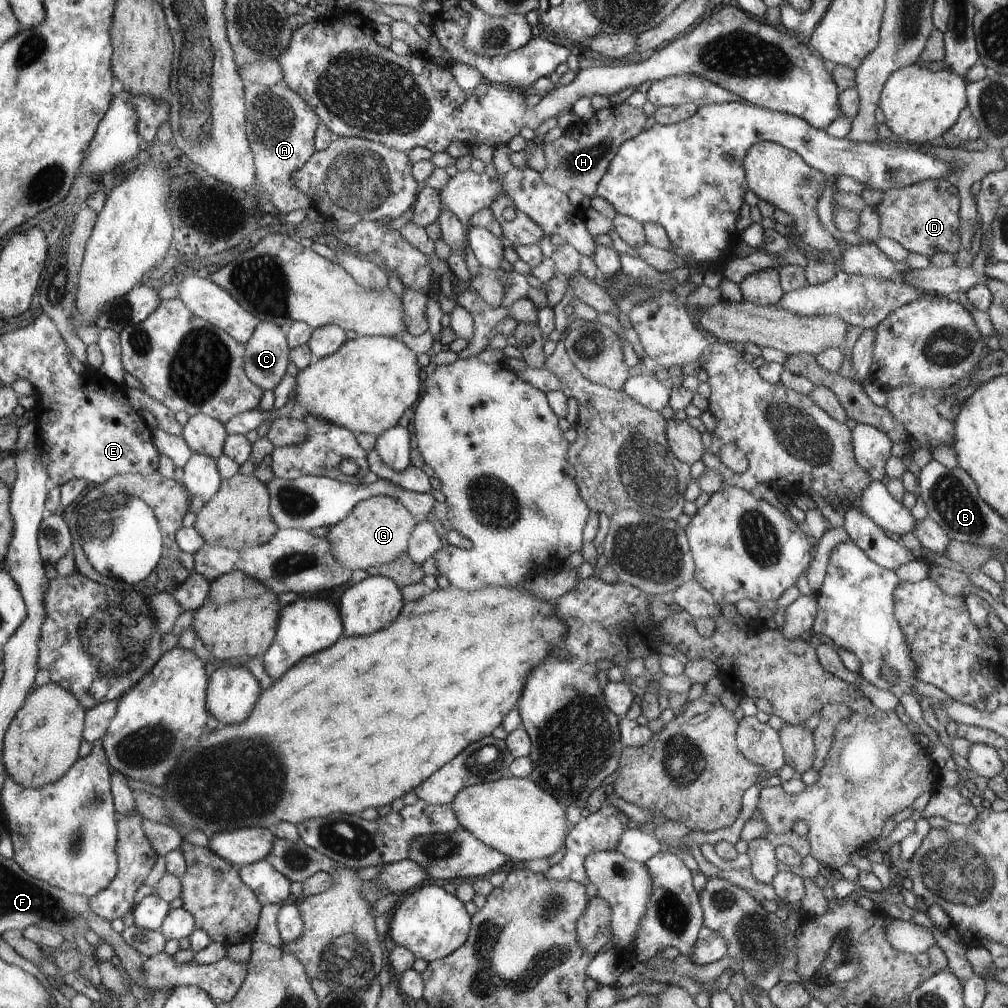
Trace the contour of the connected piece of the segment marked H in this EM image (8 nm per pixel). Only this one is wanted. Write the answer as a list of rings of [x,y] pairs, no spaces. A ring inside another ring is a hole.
[[[625,102],[597,110],[591,120],[569,127],[563,131],[560,138],[543,146],[548,162],[548,168],[540,173],[543,181],[566,194],[576,188],[592,198],[620,145],[625,140],[638,136],[646,120],[642,109]]]

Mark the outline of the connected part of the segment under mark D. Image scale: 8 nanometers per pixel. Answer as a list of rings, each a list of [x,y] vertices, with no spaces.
[[[922,179],[911,185],[882,191],[880,204],[875,210],[881,218],[880,236],[895,240],[909,252],[927,257],[936,253],[958,253],[961,246],[961,198],[958,189],[947,179]]]

